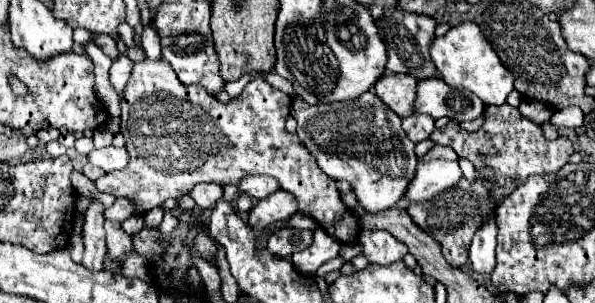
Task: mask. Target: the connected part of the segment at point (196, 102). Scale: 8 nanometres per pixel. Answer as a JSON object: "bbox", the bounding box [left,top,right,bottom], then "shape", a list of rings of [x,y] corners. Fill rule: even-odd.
{"bbox":[94,58,360,242],"shape":[[[144,58],[140,62],[134,62],[134,70],[126,84],[120,106],[122,106],[122,134],[126,138],[130,164],[120,172],[104,174],[94,182],[94,186],[98,188],[98,192],[128,198],[136,208],[134,212],[136,216],[156,206],[162,206],[166,198],[180,198],[184,194],[190,194],[190,190],[200,182],[238,186],[240,180],[248,174],[268,174],[274,176],[280,182],[280,186],[296,198],[298,212],[316,218],[316,222],[322,224],[322,228],[330,236],[338,238],[340,242],[358,240],[360,234],[358,218],[348,214],[348,208],[340,198],[336,182],[330,180],[324,172],[320,172],[314,156],[304,148],[304,144],[300,144],[300,138],[296,134],[286,132],[284,128],[284,122],[292,110],[292,100],[284,92],[272,88],[264,78],[256,76],[238,98],[234,98],[230,104],[222,104],[202,86],[180,84],[176,72],[172,72],[172,66],[164,58],[160,60]]]}

